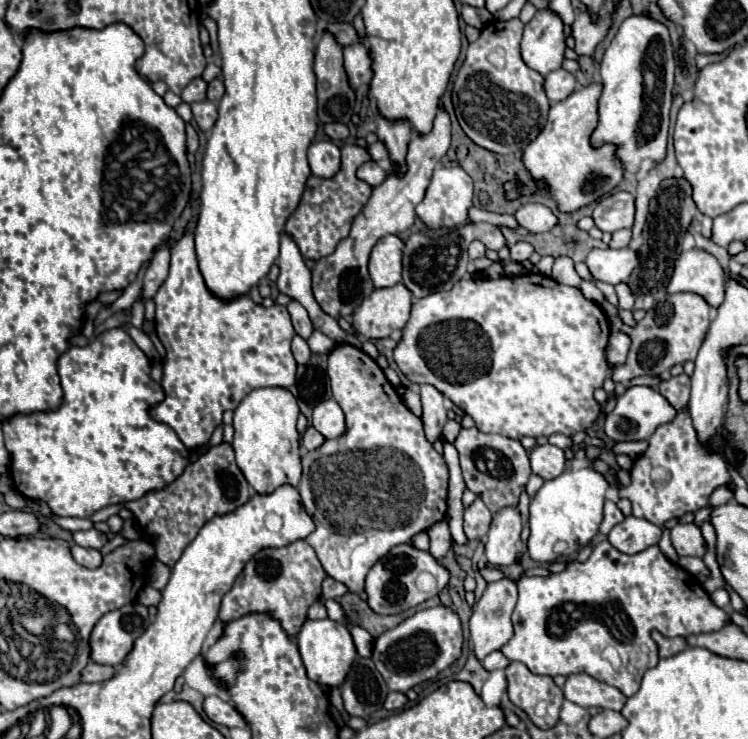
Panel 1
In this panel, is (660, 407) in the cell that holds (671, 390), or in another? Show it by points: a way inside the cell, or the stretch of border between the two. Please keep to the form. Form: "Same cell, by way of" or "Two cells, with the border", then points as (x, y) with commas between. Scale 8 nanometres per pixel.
Two cells, with the border (648, 441), (658, 426), (672, 422), (677, 414), (676, 408), (660, 394), (658, 389)

